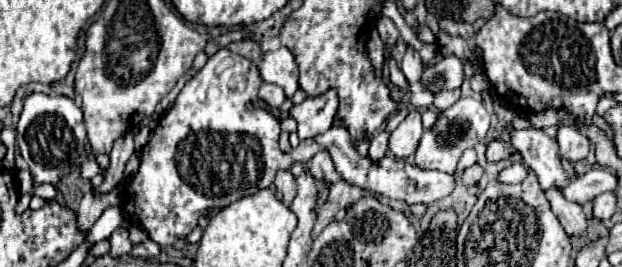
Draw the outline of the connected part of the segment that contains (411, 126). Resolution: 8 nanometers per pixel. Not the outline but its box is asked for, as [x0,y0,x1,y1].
[389,109,423,159]

